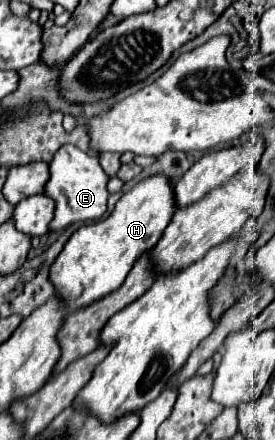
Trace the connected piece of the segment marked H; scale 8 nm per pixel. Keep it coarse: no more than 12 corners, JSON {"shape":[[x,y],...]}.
{"shape":[[161,173],[79,227],[51,267],[69,311],[115,291],[175,209]]}

